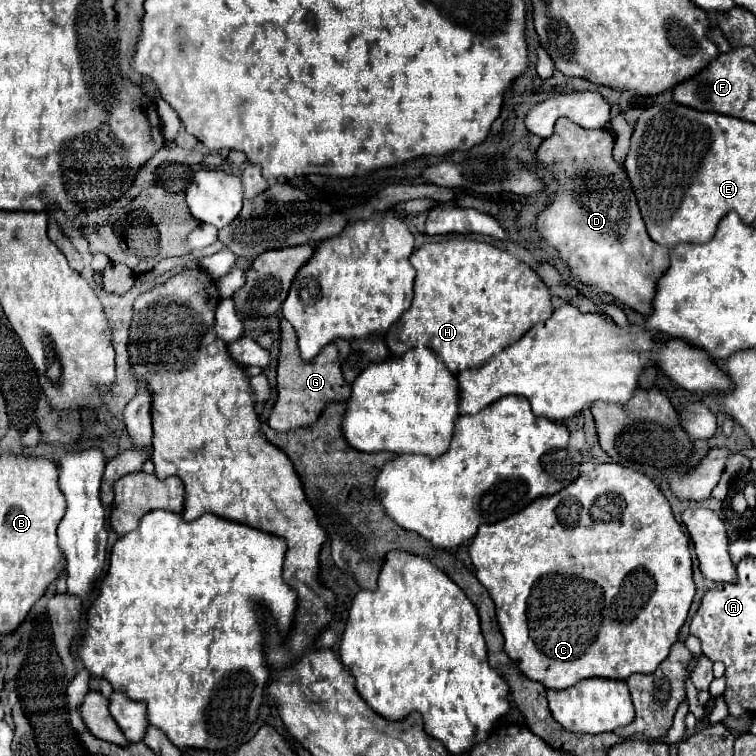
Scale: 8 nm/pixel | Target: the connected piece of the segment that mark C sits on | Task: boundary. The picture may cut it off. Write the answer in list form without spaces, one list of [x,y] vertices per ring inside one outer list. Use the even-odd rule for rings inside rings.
[[[603,463],[597,465],[591,473],[581,475],[571,487],[565,487],[559,495],[539,497],[523,511],[491,525],[479,527],[471,547],[471,561],[475,565],[477,579],[489,591],[495,609],[501,633],[505,637],[505,653],[519,665],[519,669],[531,679],[541,683],[547,689],[567,689],[573,683],[579,683],[589,677],[605,677],[605,679],[621,679],[625,681],[633,673],[653,673],[669,655],[671,645],[679,637],[679,629],[683,627],[689,607],[695,597],[695,581],[693,581],[693,559],[689,551],[689,537],[683,527],[677,523],[669,501],[661,493],[661,489],[643,473],[623,467],[619,463]],[[555,571],[565,571],[565,577],[559,577]]]

